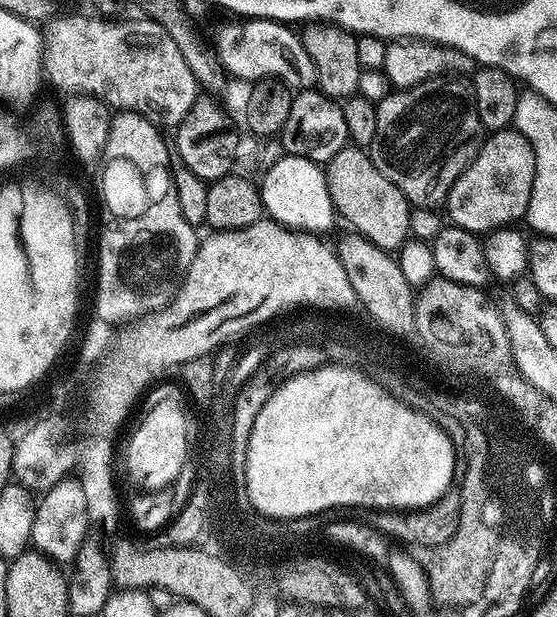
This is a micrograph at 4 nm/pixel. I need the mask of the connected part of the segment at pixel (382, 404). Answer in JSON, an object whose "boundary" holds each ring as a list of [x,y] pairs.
{"boundary":[[[360,372],[360,381],[352,381],[352,377],[336,377],[336,381],[304,381],[304,373],[298,373],[289,377],[283,384],[276,386],[270,397],[255,410],[256,418],[250,421],[249,449],[246,457],[246,489],[251,501],[256,505],[261,501],[272,501],[272,509],[280,519],[308,519],[313,515],[327,514],[328,505],[320,501],[316,493],[328,493],[328,501],[332,505],[348,504],[350,508],[368,509],[367,511],[407,511],[410,509],[425,509],[432,505],[453,488],[455,475],[456,451],[452,441],[447,437],[447,432],[435,426],[430,421],[423,421],[415,413],[411,413],[408,407],[394,404],[394,399],[389,399],[379,394],[375,387],[364,389],[364,385],[370,384],[370,377],[366,372]]]}

